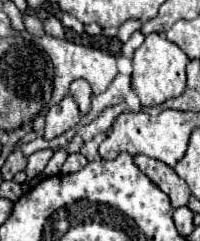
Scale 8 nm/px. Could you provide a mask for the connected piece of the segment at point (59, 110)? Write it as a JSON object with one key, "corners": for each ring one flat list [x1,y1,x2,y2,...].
{"corners":[[65,96,59,104,51,106,45,116,45,138,51,140,69,128,73,128,81,120,81,112,71,96]]}

